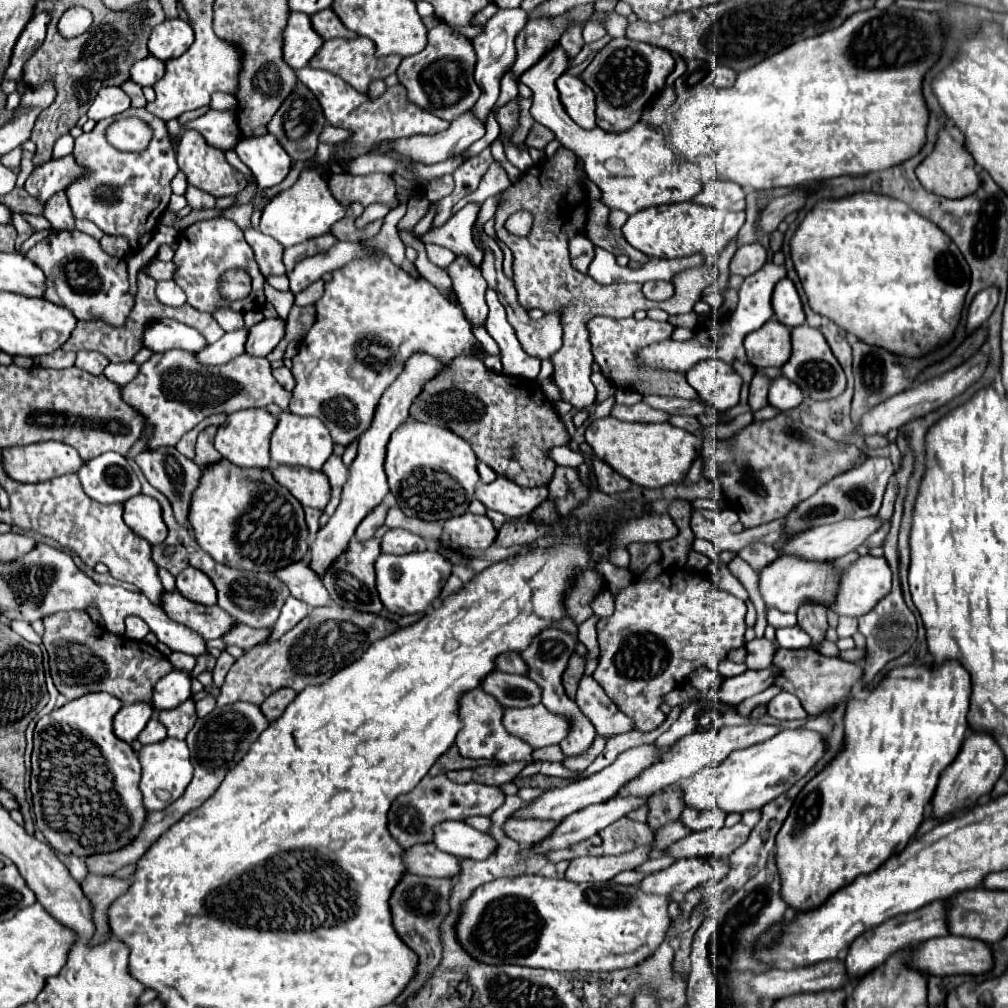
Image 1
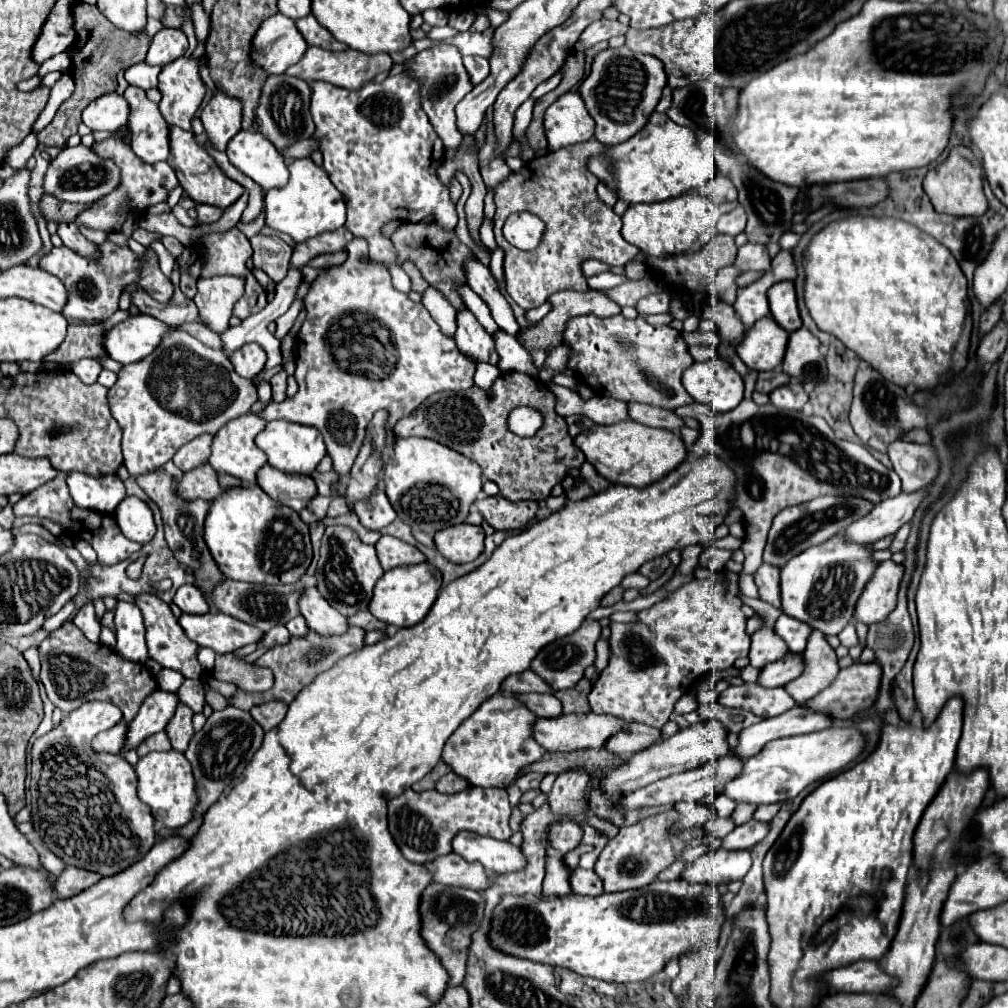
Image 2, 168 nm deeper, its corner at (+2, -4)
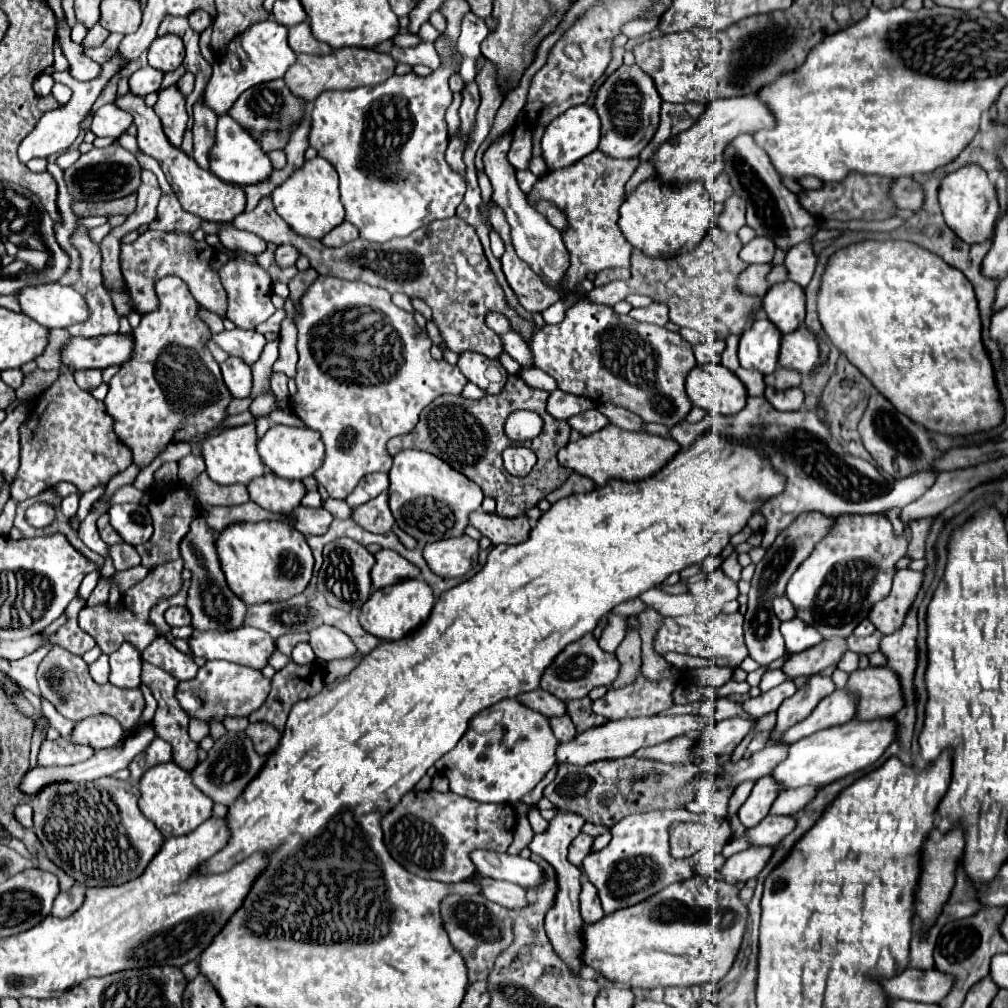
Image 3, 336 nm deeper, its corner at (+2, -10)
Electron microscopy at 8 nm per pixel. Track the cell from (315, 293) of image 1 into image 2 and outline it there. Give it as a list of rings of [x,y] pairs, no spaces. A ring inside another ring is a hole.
[[[294,300],[292,306],[288,308],[288,312],[282,314],[282,316],[276,320],[276,332],[274,332],[274,336],[276,336],[278,340],[282,340],[282,338],[290,332],[290,328],[292,328],[292,324],[294,324],[298,312],[302,310],[302,306],[304,306],[302,300]]]

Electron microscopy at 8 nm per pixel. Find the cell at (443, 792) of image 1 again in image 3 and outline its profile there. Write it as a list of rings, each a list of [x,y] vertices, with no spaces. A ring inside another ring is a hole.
[[[418,792],[402,796],[400,804],[382,818],[384,842],[392,858],[408,872],[440,882],[460,882],[474,874],[468,854],[476,848],[506,852],[512,844],[516,814],[510,804],[480,804],[454,792]]]

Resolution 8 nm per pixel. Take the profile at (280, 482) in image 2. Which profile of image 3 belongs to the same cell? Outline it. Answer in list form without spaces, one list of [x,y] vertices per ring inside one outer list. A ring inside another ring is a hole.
[[[266,472],[248,484],[250,500],[266,510],[288,514],[300,506],[306,494],[306,486],[300,480],[286,480],[272,472]]]

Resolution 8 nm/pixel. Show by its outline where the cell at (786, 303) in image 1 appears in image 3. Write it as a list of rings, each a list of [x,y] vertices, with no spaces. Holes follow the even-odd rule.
[[[790,280],[782,284],[774,284],[766,292],[762,306],[770,322],[774,322],[782,334],[794,332],[804,322],[804,314],[806,314],[804,290]]]

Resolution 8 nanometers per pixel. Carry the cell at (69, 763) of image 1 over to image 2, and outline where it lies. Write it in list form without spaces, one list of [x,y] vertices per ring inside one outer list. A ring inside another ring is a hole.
[[[88,702],[70,712],[52,732],[38,738],[32,748],[32,822],[36,832],[42,836],[44,844],[64,860],[64,864],[72,864],[76,868],[92,870],[102,876],[112,876],[128,866],[136,864],[140,858],[148,854],[148,850],[156,842],[154,818],[136,796],[136,772],[134,768],[114,754],[96,754],[90,748],[90,740],[122,720],[120,708],[110,702]]]

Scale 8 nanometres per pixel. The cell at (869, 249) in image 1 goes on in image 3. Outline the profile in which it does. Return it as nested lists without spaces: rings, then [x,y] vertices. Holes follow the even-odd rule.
[[[864,240],[864,242],[850,244],[842,250],[836,250],[828,258],[826,270],[822,274],[822,282],[818,290],[818,318],[830,342],[840,352],[846,354],[846,358],[876,386],[876,390],[882,396],[892,400],[894,408],[900,408],[906,416],[912,416],[916,424],[942,434],[972,434],[978,430],[990,430],[1002,422],[1004,410],[1002,410],[1002,404],[998,402],[998,390],[994,386],[994,372],[992,372],[990,358],[982,346],[982,324],[980,324],[978,302],[974,296],[972,284],[968,284],[966,276],[960,270],[948,266],[934,252],[928,252],[926,248],[920,248],[906,240]]]

